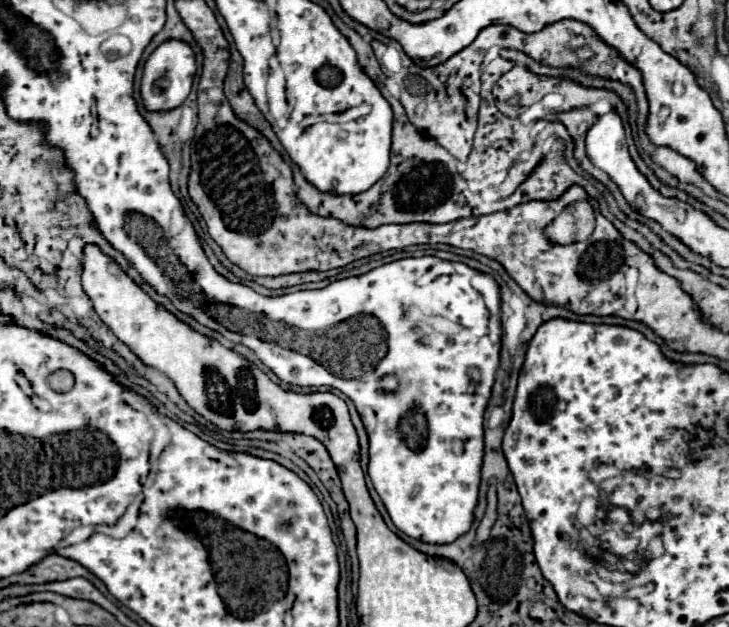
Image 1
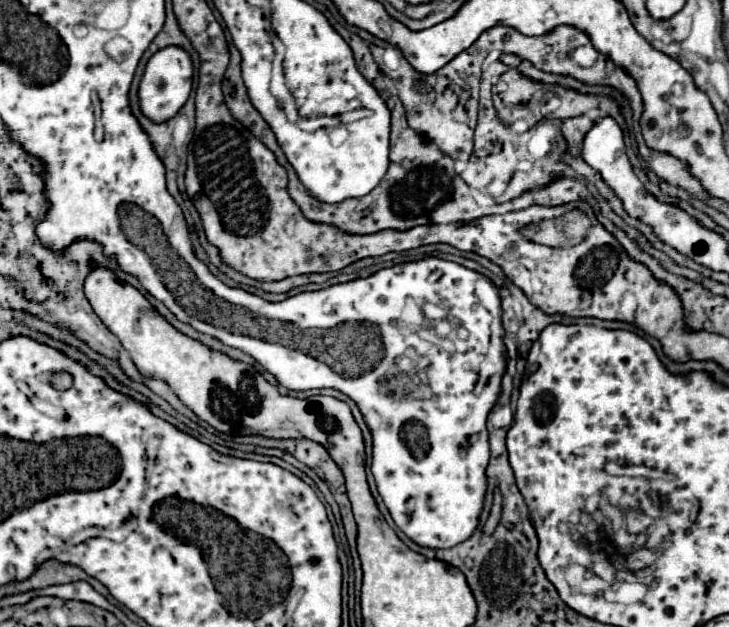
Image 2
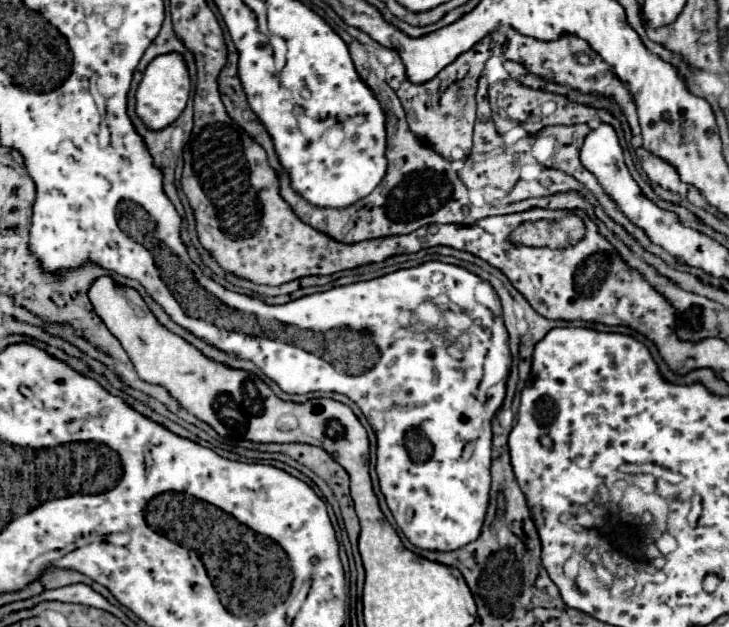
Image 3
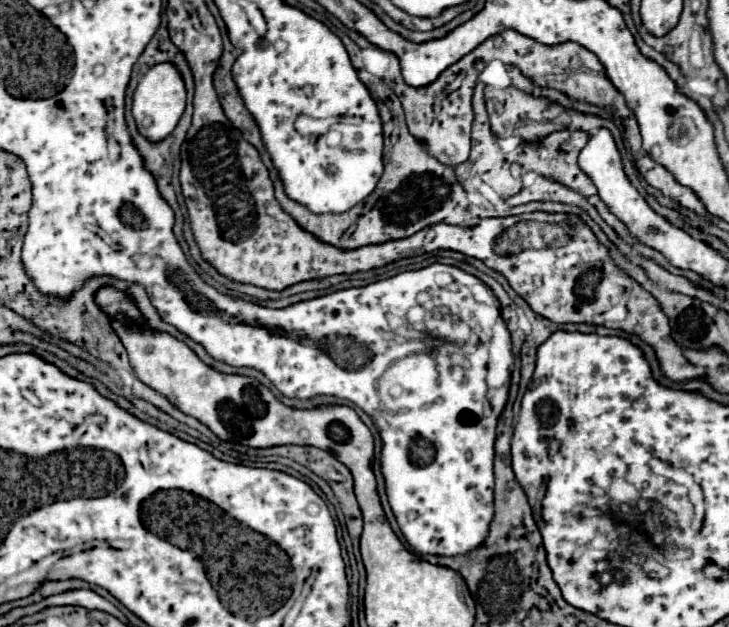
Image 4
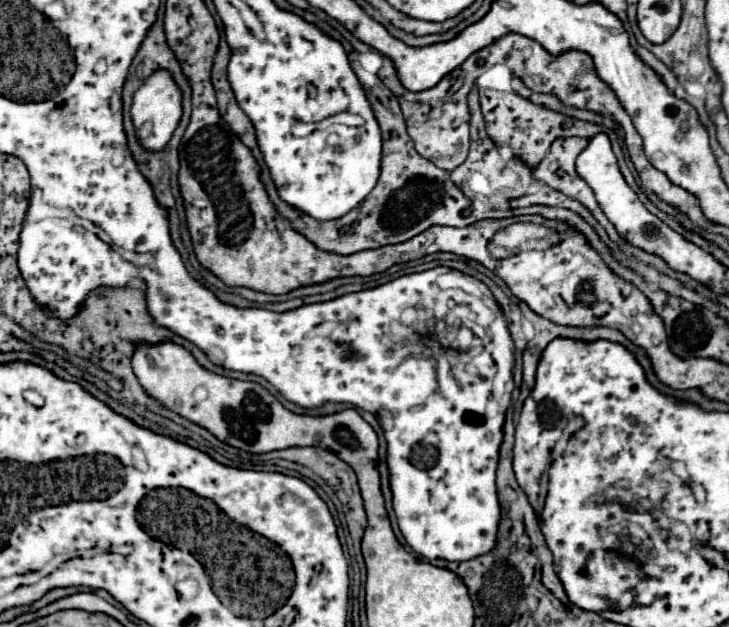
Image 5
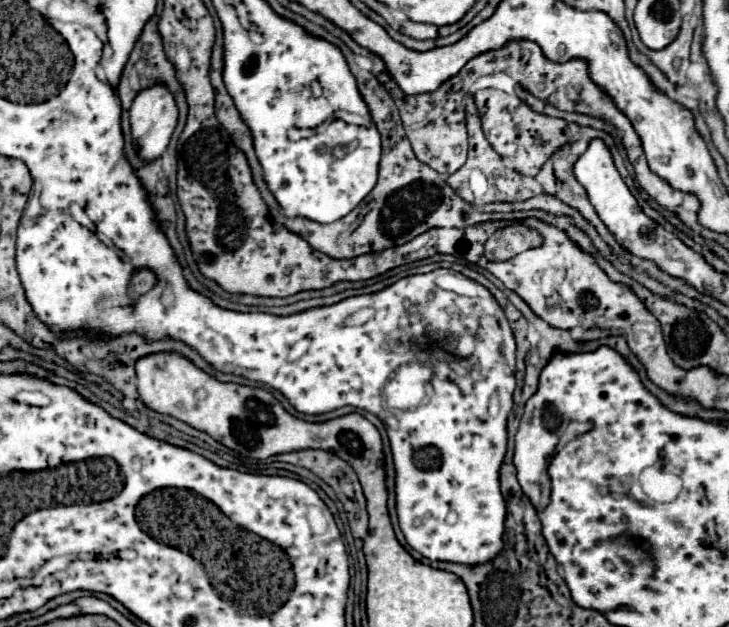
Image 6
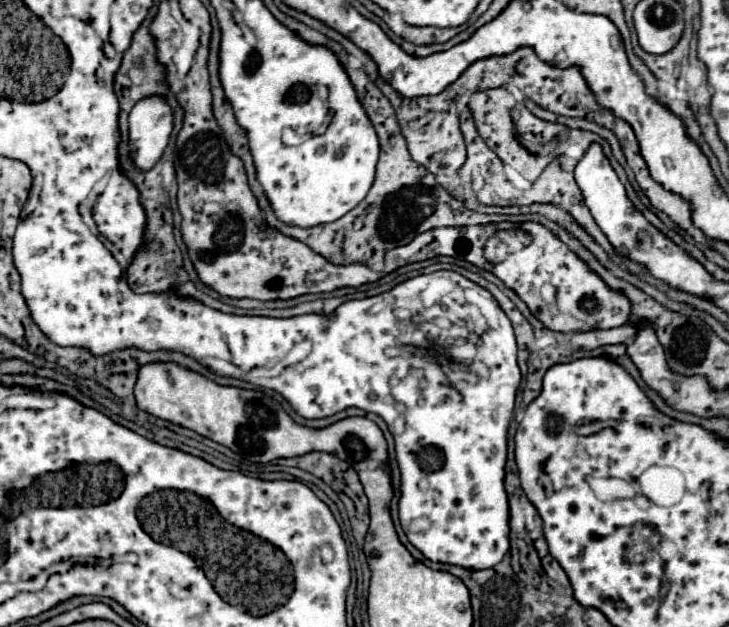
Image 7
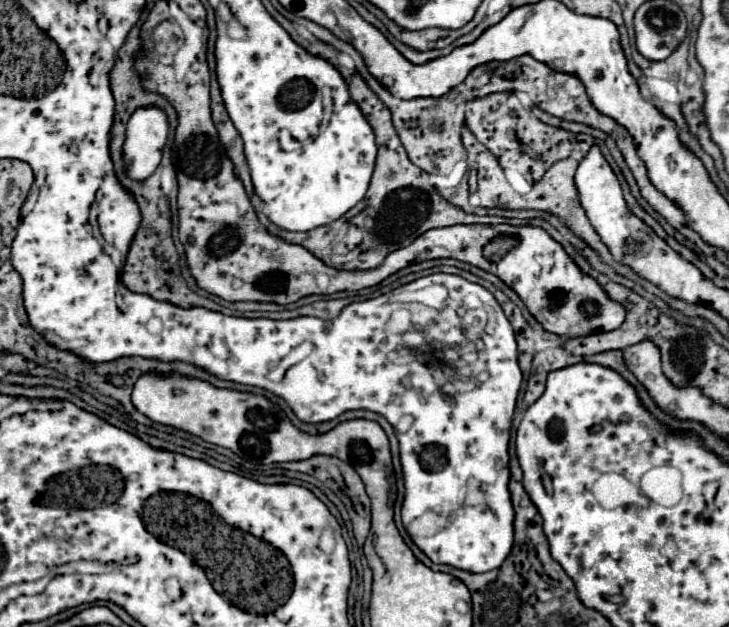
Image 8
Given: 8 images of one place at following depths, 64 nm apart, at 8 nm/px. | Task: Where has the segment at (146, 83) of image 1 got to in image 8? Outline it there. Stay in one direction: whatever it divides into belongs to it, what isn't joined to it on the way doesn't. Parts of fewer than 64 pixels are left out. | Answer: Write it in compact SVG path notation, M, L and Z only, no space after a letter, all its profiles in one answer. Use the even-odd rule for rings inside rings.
M140 108L132 114L124 140L126 174L132 180L146 180L154 174L162 160L162 148L168 138L166 114L160 108Z

